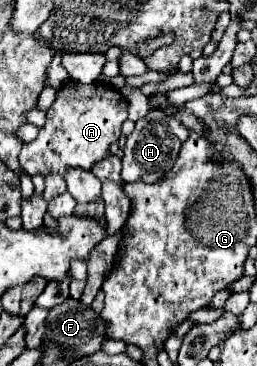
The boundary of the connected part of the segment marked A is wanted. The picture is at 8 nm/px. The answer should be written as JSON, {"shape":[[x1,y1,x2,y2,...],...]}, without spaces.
{"shape":[[67,82,57,92,57,100,47,110,47,122,39,130,35,142,23,144,19,154,19,164,33,174,59,172,65,176,67,168,85,168,89,170,95,162,109,156,109,146,119,140,121,126,127,120,127,100,109,84,79,84]]}

